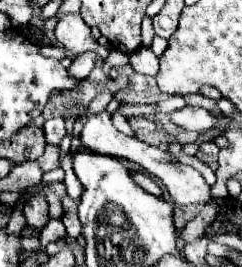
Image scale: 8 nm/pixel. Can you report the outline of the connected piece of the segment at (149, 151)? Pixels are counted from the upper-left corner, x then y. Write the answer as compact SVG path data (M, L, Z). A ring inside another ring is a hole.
M79 106L77 108L77 116L83 120L83 130L81 130L81 144L87 146L89 150L95 150L99 154L107 154L107 156L113 156L113 158L125 158L125 160L131 160L131 162L137 162L139 166L143 166L151 176L157 176L169 190L171 198L175 204L191 204L191 202L211 202L211 186L203 180L203 176L193 168L193 166L187 166L187 164L181 164L169 156L165 156L163 150L159 150L157 146L151 146L151 144L145 144L137 138L129 138L129 136L123 136L111 122L111 114L93 114L89 112L89 108L83 108Z

